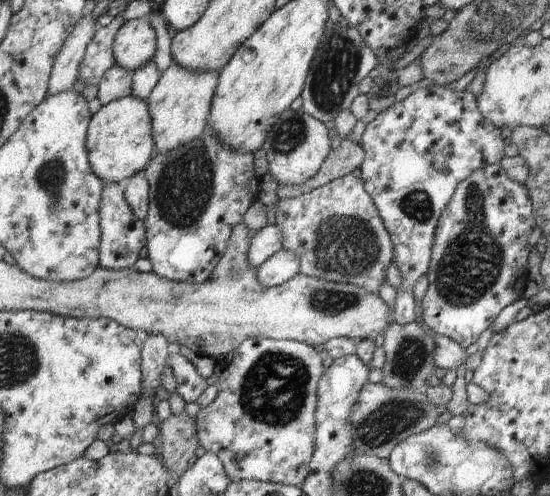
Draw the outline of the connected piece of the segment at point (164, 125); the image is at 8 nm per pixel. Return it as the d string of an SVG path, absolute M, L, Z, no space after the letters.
M172 63L159 78L156 88L146 99L152 119L152 159L177 150L180 145L192 142L203 133L204 127L207 126L218 75L219 72L192 72Z

